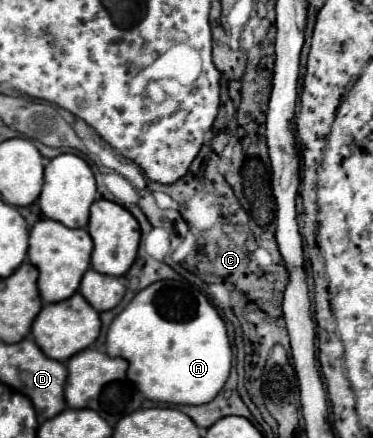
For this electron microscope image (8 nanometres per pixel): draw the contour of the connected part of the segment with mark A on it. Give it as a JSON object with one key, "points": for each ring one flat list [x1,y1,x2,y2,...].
{"points":[[156,281,136,293,112,321,106,353,130,363,128,379,150,401,174,405,204,405,224,387,232,349,226,325,206,295,188,281]]}

